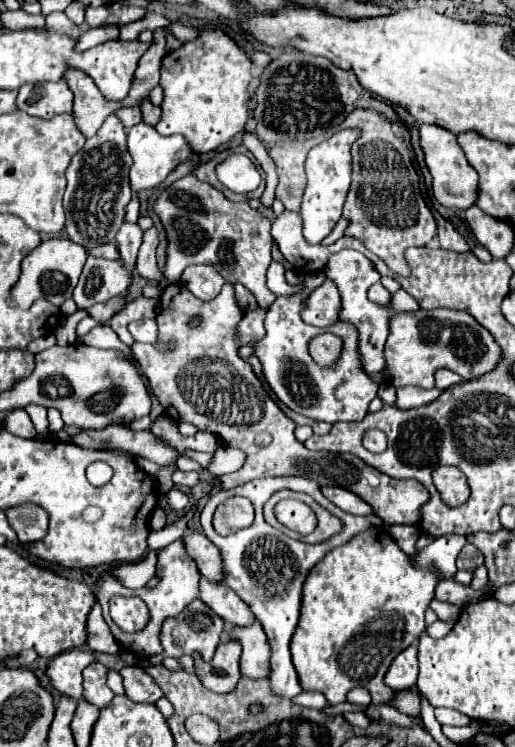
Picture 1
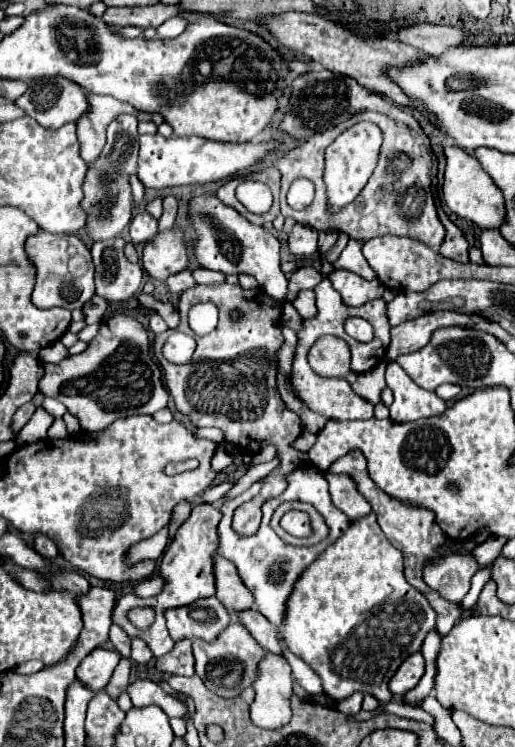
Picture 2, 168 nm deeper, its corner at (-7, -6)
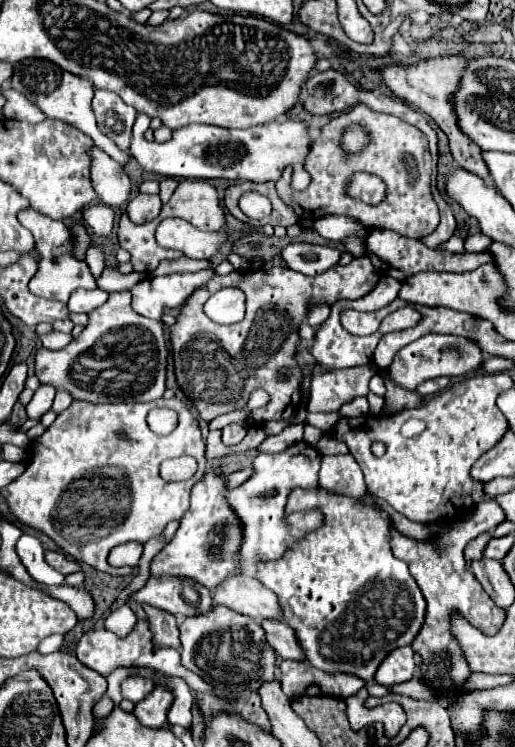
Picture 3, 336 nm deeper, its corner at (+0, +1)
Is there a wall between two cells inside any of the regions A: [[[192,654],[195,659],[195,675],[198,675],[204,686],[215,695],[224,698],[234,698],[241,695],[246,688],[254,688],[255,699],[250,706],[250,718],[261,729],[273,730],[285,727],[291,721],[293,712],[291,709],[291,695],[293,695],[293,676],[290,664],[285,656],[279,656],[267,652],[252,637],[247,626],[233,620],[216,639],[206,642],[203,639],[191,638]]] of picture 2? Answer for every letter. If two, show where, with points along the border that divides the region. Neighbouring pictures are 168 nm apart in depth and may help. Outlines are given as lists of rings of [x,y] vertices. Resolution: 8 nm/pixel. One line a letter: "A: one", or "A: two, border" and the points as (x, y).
A: two, border (266, 651), (263, 659), (258, 664), (258, 673), (252, 684), (253, 687)

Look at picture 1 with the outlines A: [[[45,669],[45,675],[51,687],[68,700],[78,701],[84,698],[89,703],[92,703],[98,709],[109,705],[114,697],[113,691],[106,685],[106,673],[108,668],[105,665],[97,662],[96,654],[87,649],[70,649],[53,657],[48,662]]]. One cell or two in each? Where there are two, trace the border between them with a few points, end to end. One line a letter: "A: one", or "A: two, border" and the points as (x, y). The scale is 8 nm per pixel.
A: two, border (96, 661), (89, 663), (81, 672), (83, 697)

